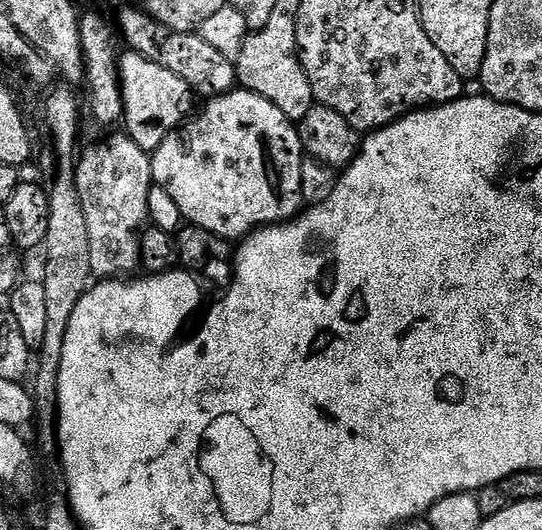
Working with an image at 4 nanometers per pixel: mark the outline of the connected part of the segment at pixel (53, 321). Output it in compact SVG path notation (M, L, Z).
M56 84L45 101L45 123L53 141L57 157L57 175L49 187L50 219L49 233L43 251L45 267L41 280L45 287L47 300L48 326L42 347L37 350L35 368L31 377L32 397L35 405L35 428L37 435L34 446L41 449L44 459L55 464L59 456L58 410L59 410L59 375L61 356L64 355L65 332L69 319L76 310L77 303L90 288L94 273L90 258L89 229L85 220L80 195L76 189L75 166L79 157L79 109L77 97L70 84Z

